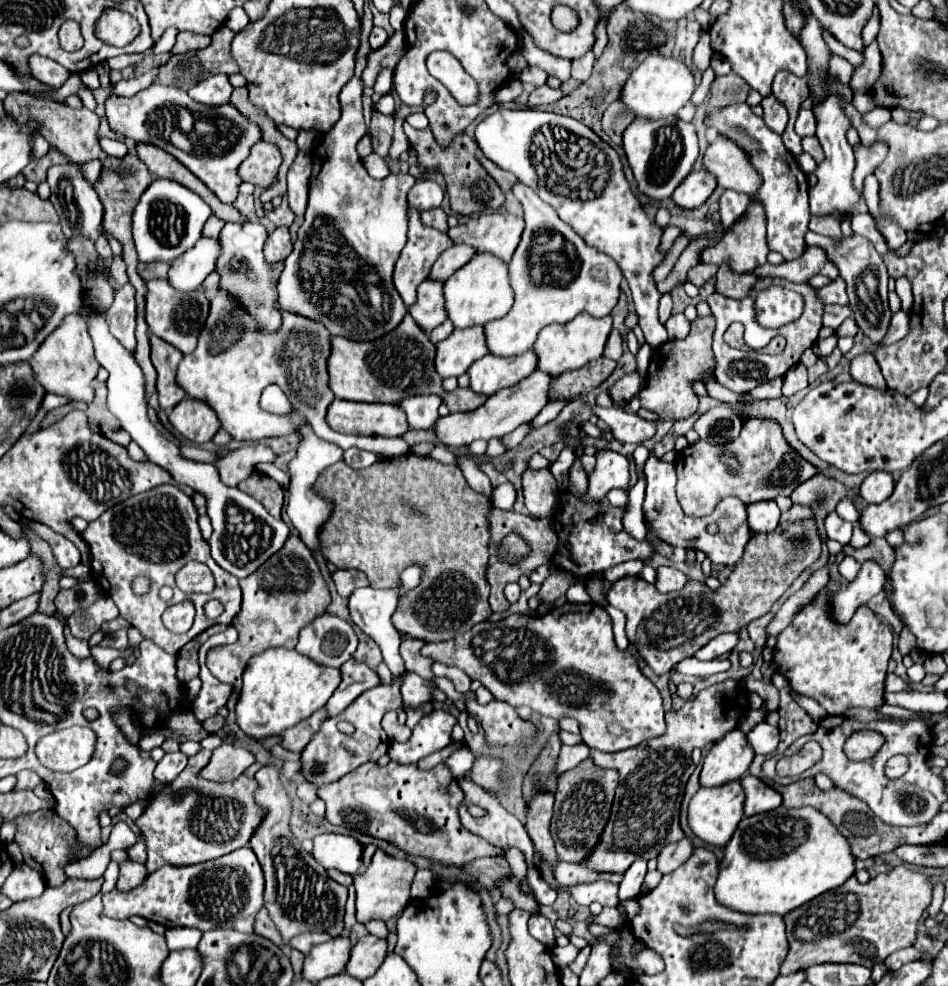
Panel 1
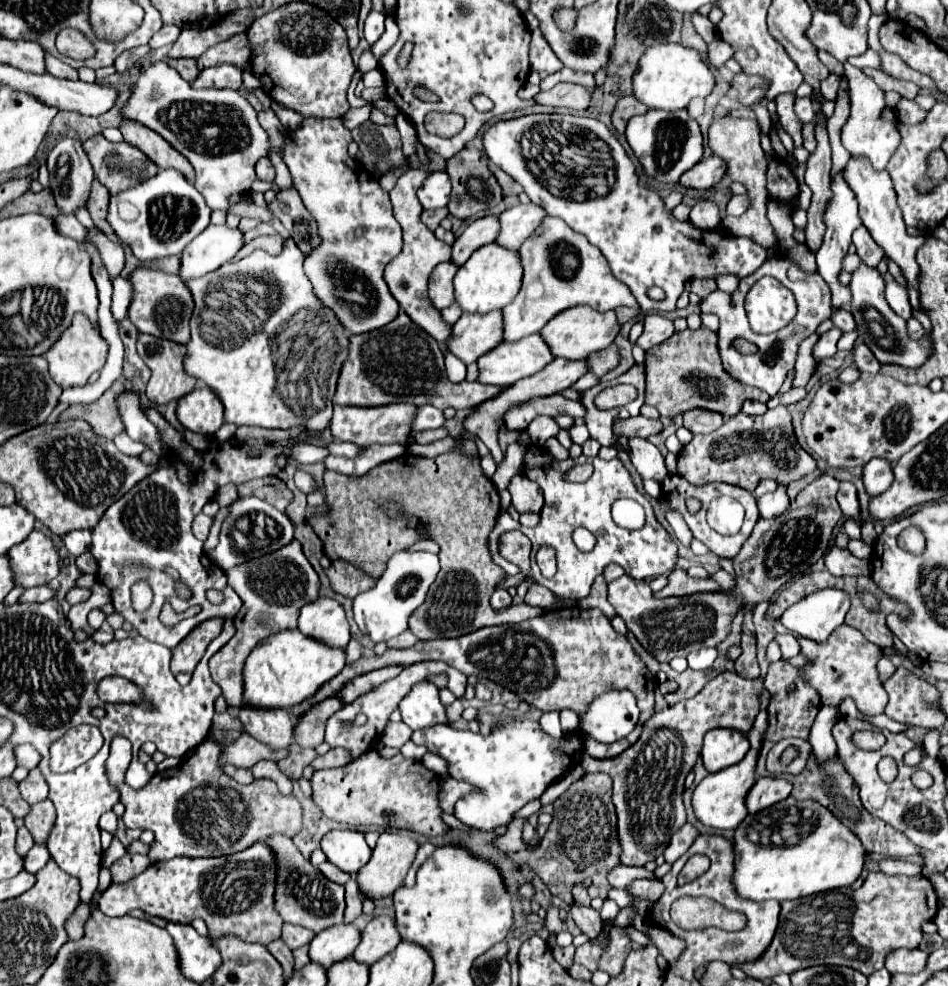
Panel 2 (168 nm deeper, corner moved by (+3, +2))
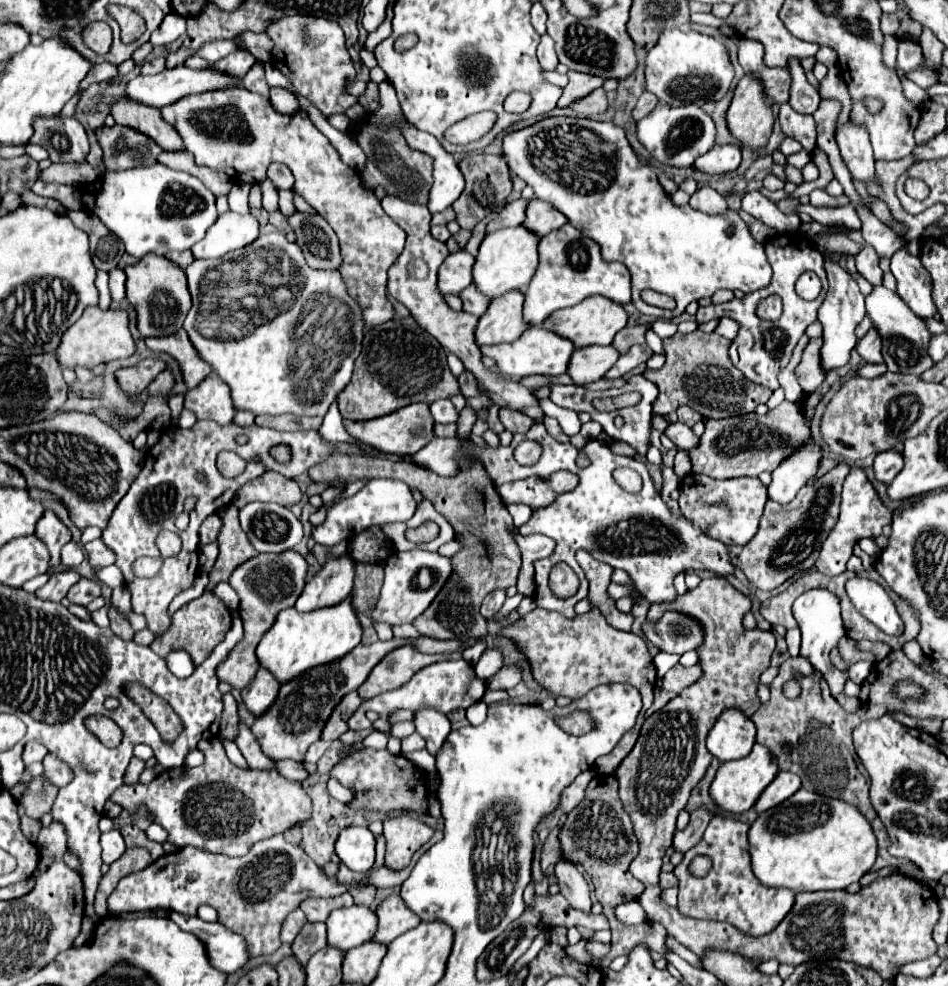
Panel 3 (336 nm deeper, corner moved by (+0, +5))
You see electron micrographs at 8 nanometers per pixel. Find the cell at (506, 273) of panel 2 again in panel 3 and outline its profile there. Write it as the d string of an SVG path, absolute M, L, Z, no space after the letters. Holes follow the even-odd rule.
M524 226L490 232L480 246L480 252L472 270L476 286L490 298L496 298L510 290L518 290L526 286L534 276L534 270L538 268L538 242L540 238L536 234L530 234L530 230L526 230Z

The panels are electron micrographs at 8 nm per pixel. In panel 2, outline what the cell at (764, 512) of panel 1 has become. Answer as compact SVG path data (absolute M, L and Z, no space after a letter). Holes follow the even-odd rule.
M781 485L779 491L775 493L767 493L763 497L757 499L757 507L759 507L759 515L761 519L773 519L773 517L779 517L789 505L789 499L785 495L785 487Z

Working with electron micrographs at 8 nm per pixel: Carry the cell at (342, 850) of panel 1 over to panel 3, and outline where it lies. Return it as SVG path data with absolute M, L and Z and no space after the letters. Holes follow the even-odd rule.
M346 828L336 840L336 854L354 872L366 874L374 866L376 838L368 828Z

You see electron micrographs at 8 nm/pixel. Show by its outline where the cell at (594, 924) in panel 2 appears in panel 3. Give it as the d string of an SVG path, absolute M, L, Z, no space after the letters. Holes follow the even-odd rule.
M562 858L562 860L558 860L554 874L556 874L558 884L560 884L560 894L570 902L570 906L584 910L584 912L590 912L592 902L590 902L588 882L576 870L576 866L570 860Z

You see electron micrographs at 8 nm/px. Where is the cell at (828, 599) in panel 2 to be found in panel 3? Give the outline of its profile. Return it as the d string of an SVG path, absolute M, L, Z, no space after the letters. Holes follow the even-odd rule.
M816 588L816 590L808 590L804 592L796 602L794 602L794 618L802 630L802 644L800 644L800 656L806 658L816 670L822 672L824 680L830 686L830 692L836 696L844 690L844 682L846 682L846 674L836 670L830 662L830 650L836 648L838 640L844 636L844 626L842 626L842 618L840 618L840 602L838 596Z

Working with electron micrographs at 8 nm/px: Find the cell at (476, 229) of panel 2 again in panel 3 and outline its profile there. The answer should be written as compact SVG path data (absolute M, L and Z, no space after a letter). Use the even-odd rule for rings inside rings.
M518 198L510 204L506 204L498 216L488 224L488 232L494 232L494 230L500 230L500 228L506 228L506 226L520 226L526 218L526 206L528 206L530 200L526 198Z

